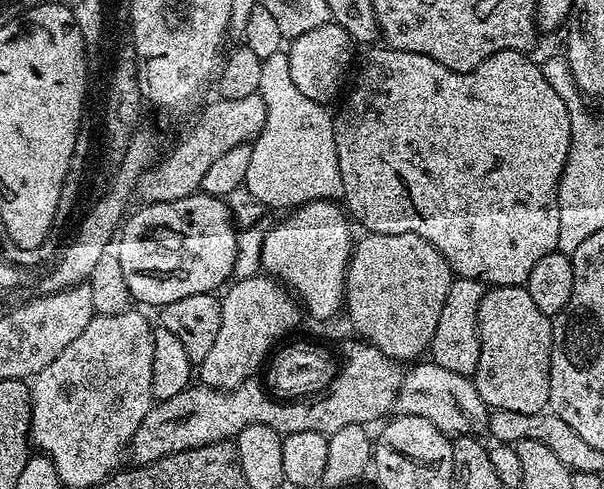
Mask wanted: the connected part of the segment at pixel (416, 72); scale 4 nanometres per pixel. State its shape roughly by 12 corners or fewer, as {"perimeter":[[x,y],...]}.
{"perimeter":[[376,45],[342,203],[453,276],[558,248],[571,114],[522,51]]}

